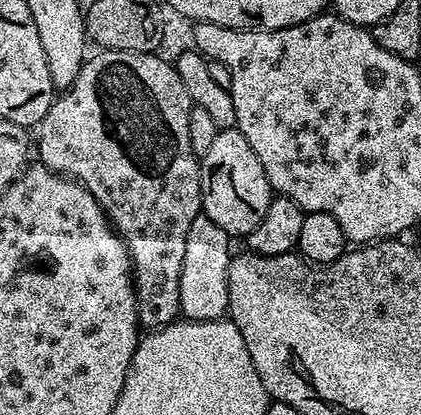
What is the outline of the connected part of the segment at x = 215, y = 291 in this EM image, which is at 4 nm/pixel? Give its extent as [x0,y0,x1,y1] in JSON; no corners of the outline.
[179,215,231,320]

